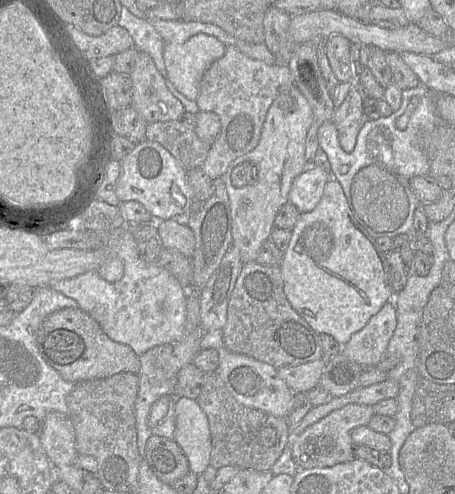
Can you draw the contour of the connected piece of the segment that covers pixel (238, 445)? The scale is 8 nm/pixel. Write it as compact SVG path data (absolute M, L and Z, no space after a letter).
M217 370L205 374L205 384L196 399L206 414L211 434L209 465L270 471L287 443L291 445L292 430L286 417L276 417L264 411L248 408L236 401Z

